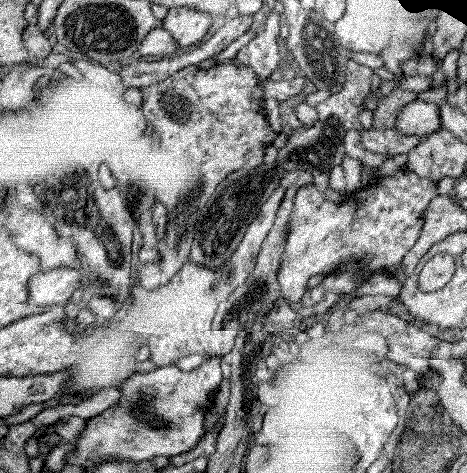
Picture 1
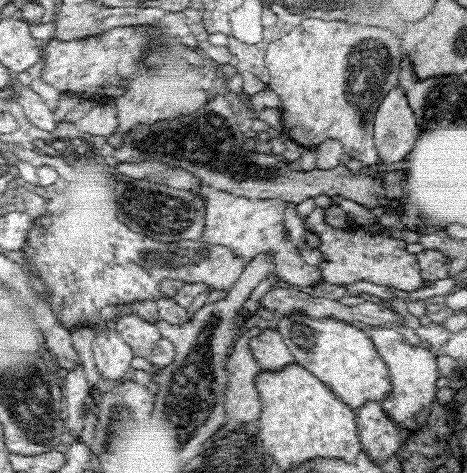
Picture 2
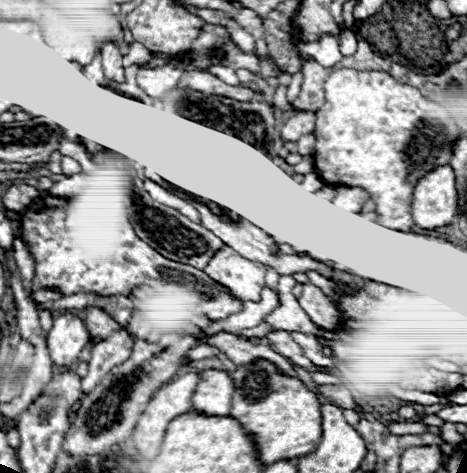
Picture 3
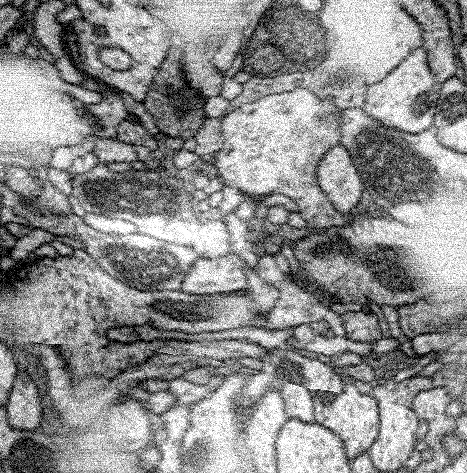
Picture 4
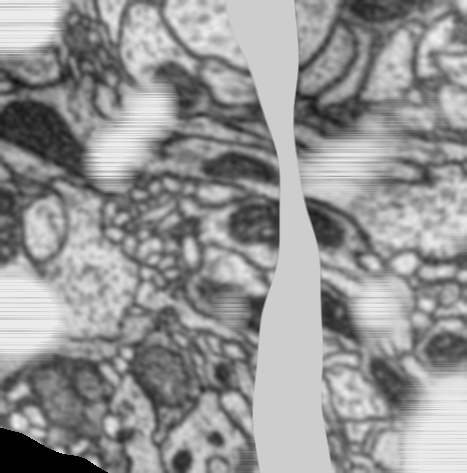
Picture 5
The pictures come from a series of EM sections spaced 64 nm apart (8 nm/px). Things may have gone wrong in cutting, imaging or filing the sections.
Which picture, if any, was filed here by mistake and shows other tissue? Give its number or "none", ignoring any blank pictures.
none

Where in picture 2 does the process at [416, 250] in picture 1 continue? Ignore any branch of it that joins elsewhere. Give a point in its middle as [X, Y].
[77, 19]

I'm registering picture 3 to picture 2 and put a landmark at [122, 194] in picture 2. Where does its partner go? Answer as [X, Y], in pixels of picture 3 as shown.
[140, 208]

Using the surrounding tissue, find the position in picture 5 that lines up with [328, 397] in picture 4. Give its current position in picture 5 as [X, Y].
[173, 68]

